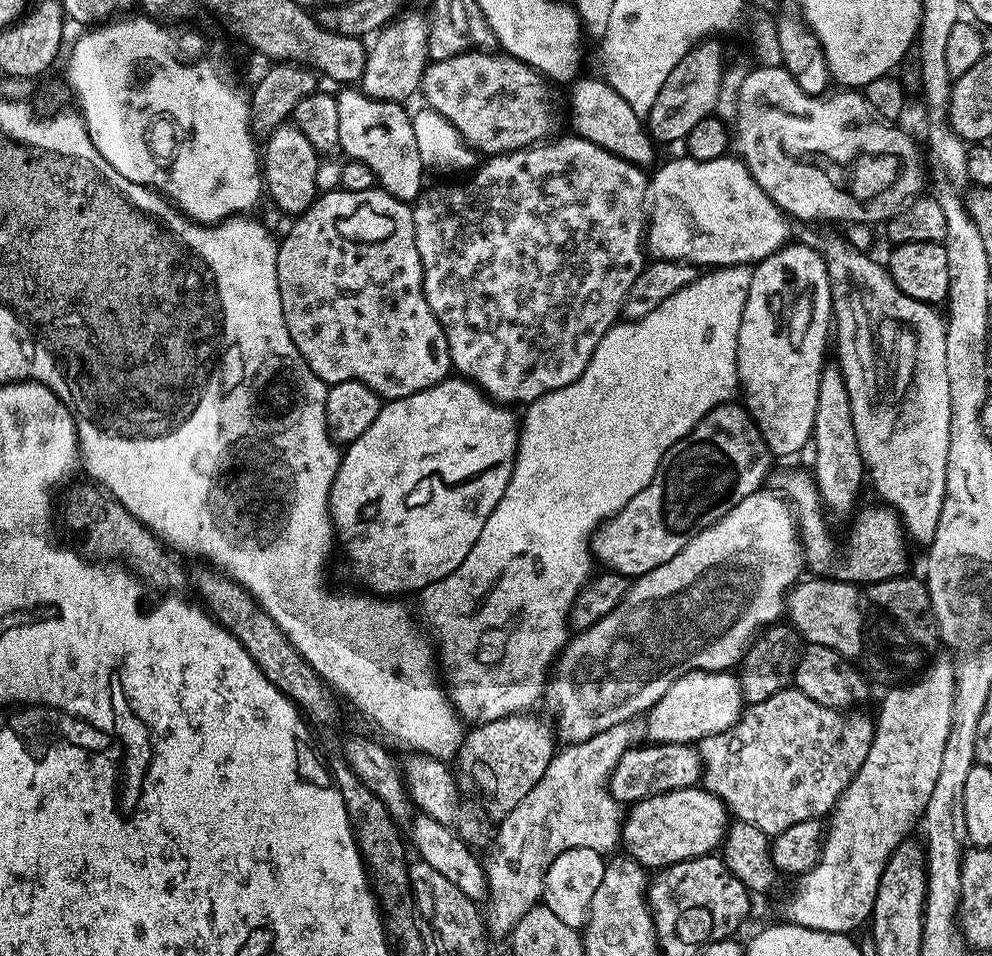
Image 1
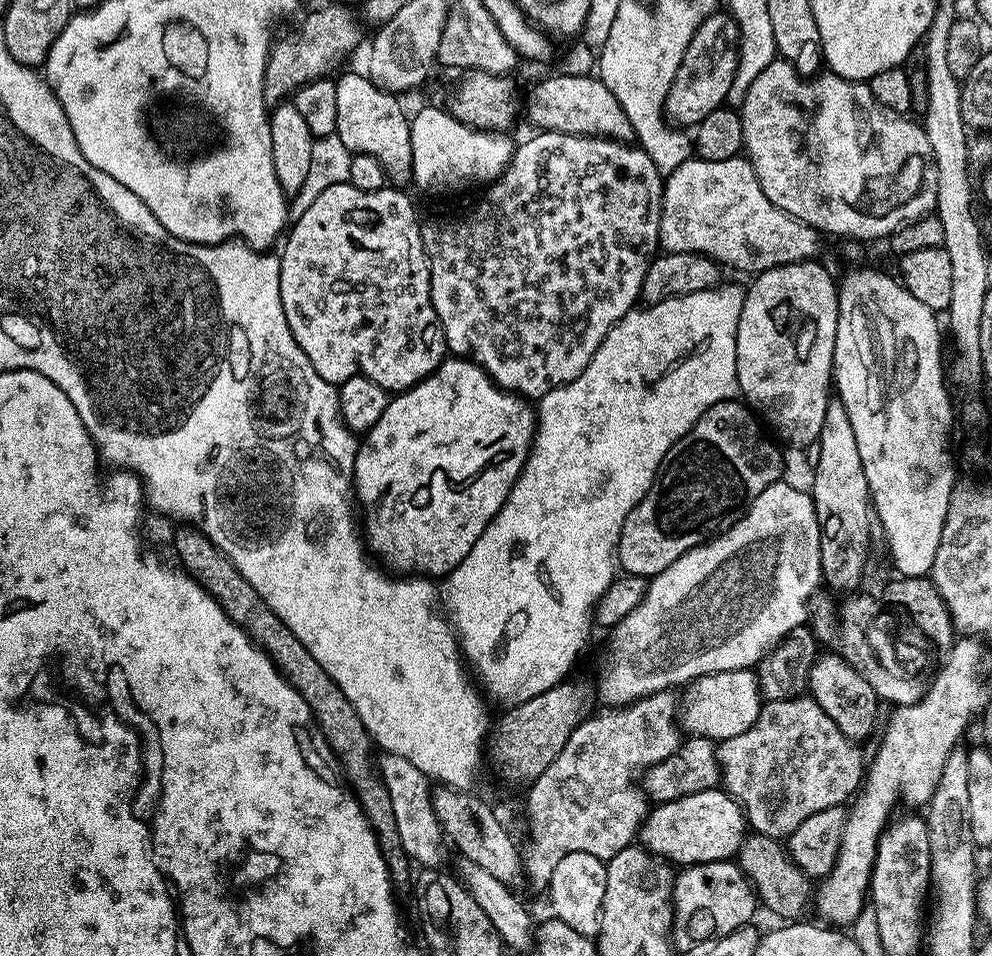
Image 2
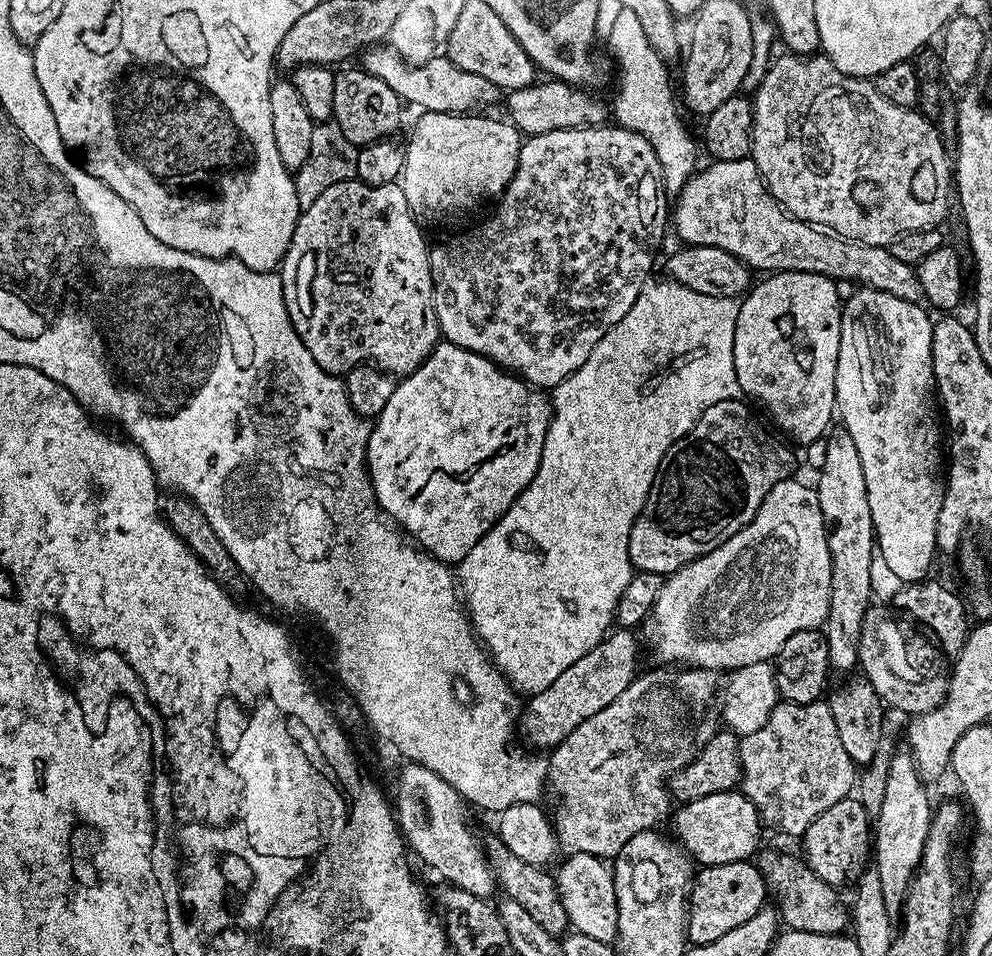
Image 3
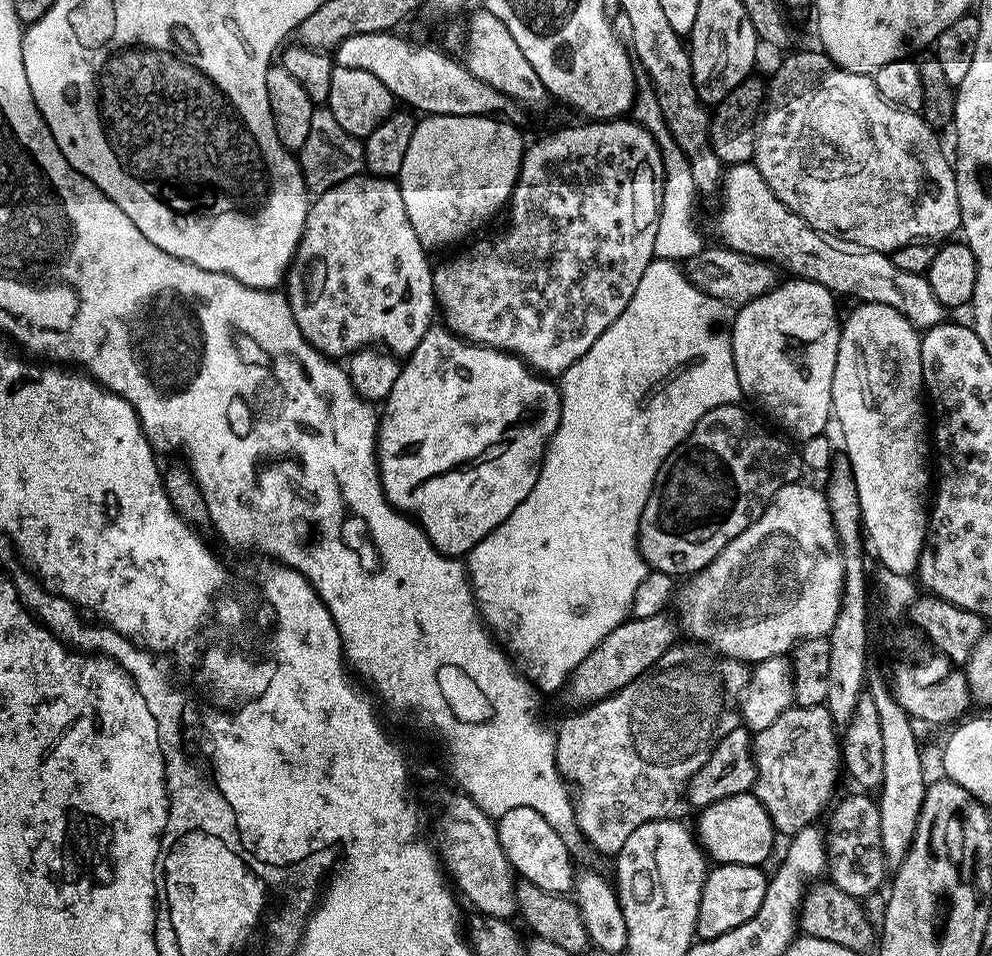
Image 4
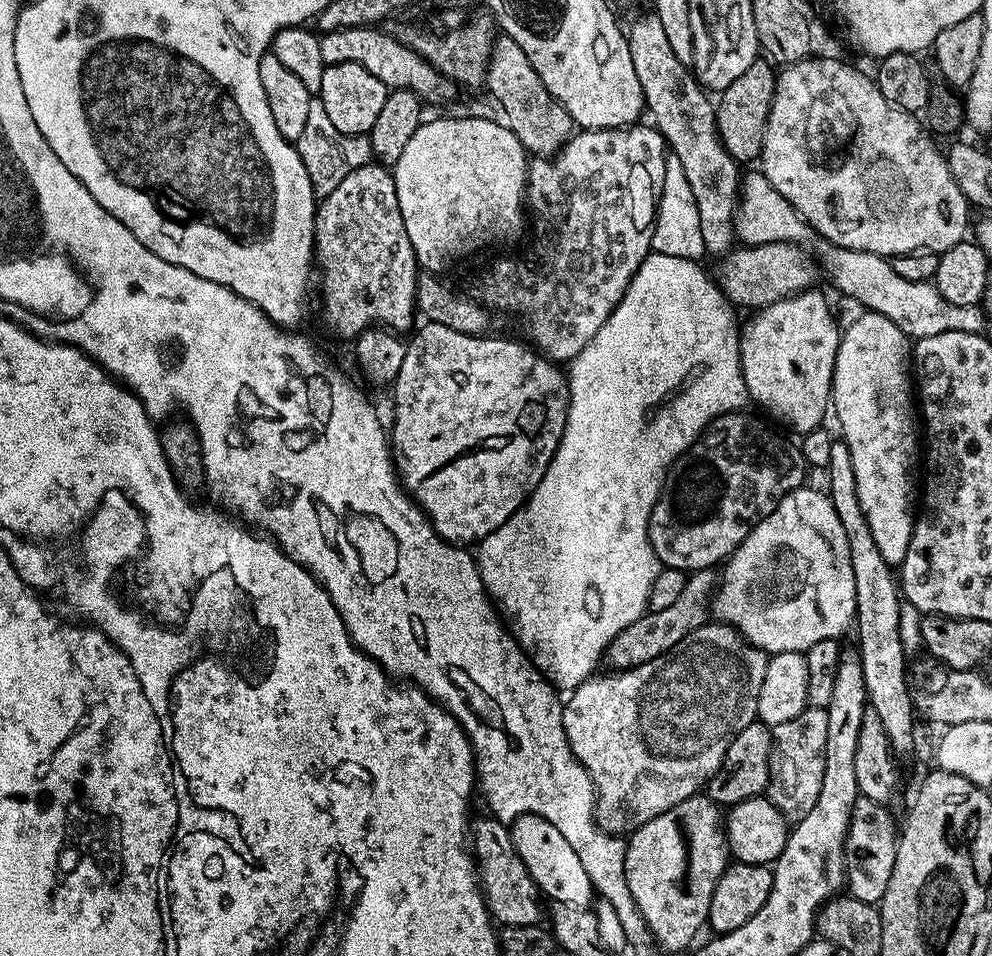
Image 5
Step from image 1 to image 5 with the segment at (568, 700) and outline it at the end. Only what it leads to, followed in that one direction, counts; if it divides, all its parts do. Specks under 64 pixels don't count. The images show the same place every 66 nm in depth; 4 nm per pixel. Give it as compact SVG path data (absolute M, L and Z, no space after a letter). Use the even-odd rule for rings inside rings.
M801 486L794 489L790 494L786 494L782 498L782 502L778 502L778 506L774 506L774 510L766 518L762 518L762 522L758 522L758 526L754 526L754 530L750 530L750 534L744 539L728 557L722 568L722 575L719 577L716 591L712 597L710 612L719 623L728 624L731 628L735 628L749 644L756 648L762 649L763 652L775 654L778 652L802 652L807 653L810 646L814 646L814 642L822 642L823 640L834 640L843 637L843 632L853 627L856 618L856 595L854 594L854 566L850 566L850 546L846 542L846 530L842 530L842 522L838 522L838 514L834 514L834 506L832 499L823 491L820 492L816 488L808 488L809 486Z

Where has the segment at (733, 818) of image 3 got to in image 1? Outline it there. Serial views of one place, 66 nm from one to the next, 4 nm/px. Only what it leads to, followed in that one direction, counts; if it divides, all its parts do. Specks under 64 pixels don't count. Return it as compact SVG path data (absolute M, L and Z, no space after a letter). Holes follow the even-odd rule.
M703 786L670 790L666 794L654 794L640 800L627 809L622 820L620 838L627 855L633 856L641 866L649 870L669 868L671 864L686 862L690 858L713 855L724 843L724 833L728 830L730 813L724 803Z

